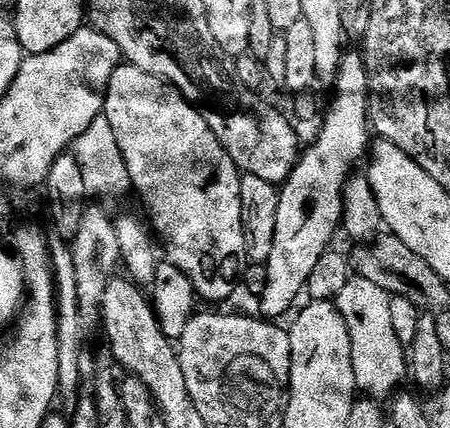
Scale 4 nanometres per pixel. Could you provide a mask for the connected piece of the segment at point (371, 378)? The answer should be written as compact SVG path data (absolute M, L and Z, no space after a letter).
M353 275L335 299L351 335L351 359L358 390L369 399L392 398L402 388L401 380L407 377L407 349L399 335L395 335L395 327L391 327L390 296L383 287L375 287L371 279Z

